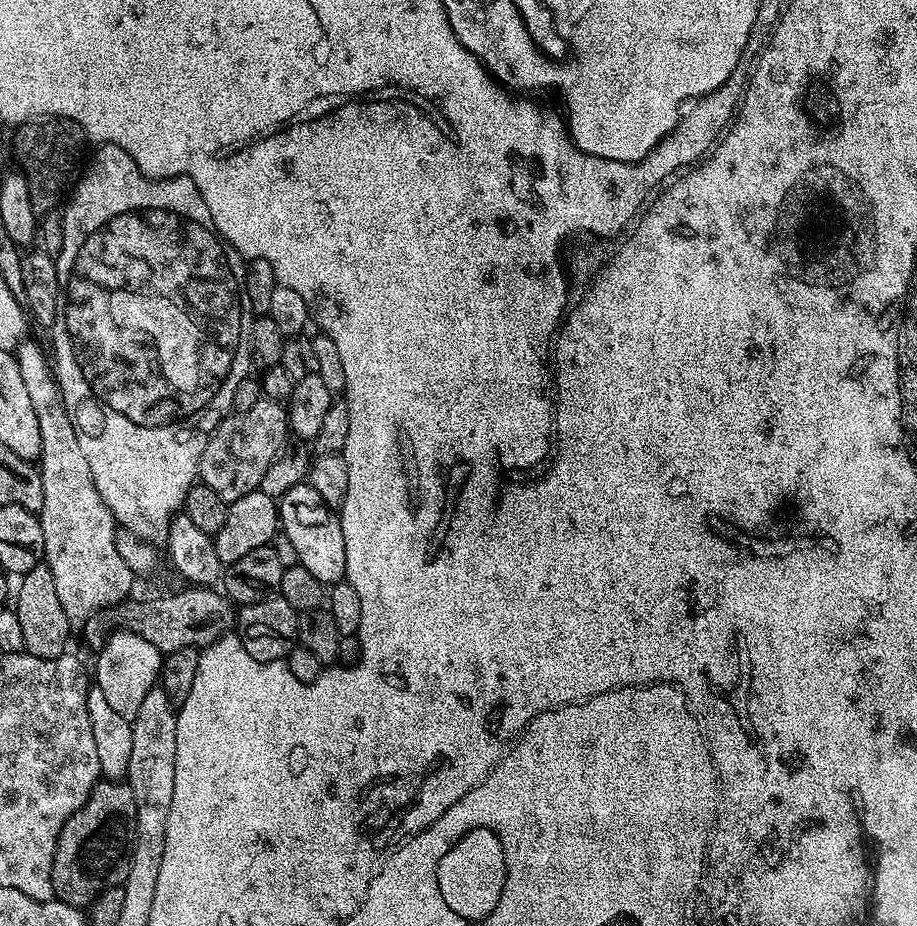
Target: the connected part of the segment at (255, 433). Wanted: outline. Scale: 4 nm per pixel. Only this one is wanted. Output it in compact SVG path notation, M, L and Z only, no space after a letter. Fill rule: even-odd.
M261 398L258 402L254 402L254 406L250 406L250 410L233 411L225 416L224 421L208 437L206 450L202 450L200 459L199 483L210 486L210 490L214 490L214 494L218 494L218 498L222 498L228 505L245 494L257 491L266 470L270 470L270 466L280 455L289 436L288 409L281 401Z

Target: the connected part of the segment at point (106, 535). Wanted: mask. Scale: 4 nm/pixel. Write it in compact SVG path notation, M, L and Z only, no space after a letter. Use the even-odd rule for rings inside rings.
M31 338L21 340L14 355L38 418L38 434L42 434L38 467L44 497L38 515L44 539L44 560L50 574L54 574L54 587L58 589L62 610L66 610L69 621L83 622L90 615L113 609L128 600L134 573L122 562L122 554L118 554L116 519L94 486L90 462L86 462L86 454L82 454L72 416L60 397L60 387L49 359L47 362Z

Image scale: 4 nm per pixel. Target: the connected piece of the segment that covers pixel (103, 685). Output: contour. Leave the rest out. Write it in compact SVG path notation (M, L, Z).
M116 630L108 636L104 647L95 655L95 687L100 688L102 694L106 694L106 702L110 702L116 713L129 718L135 716L138 706L142 706L142 698L146 698L146 694L157 687L162 663L161 652L138 634Z

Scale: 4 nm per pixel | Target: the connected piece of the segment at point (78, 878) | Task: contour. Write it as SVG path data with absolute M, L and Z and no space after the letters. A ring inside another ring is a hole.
M97 780L84 805L66 821L52 855L55 899L83 909L107 888L123 885L130 874L130 854L136 829L134 794L126 782Z

